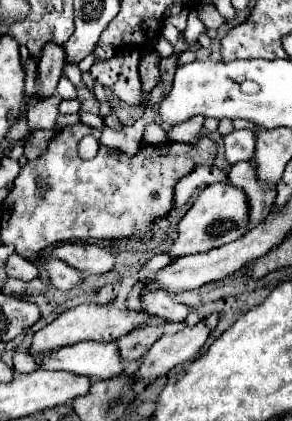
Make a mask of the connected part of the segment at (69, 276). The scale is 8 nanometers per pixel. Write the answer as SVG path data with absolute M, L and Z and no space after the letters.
M41 258L41 260L35 260L35 262L41 264L49 272L51 284L59 290L73 290L75 286L79 286L83 282L83 274L75 272L75 268L71 268L71 266L65 266L61 260Z

